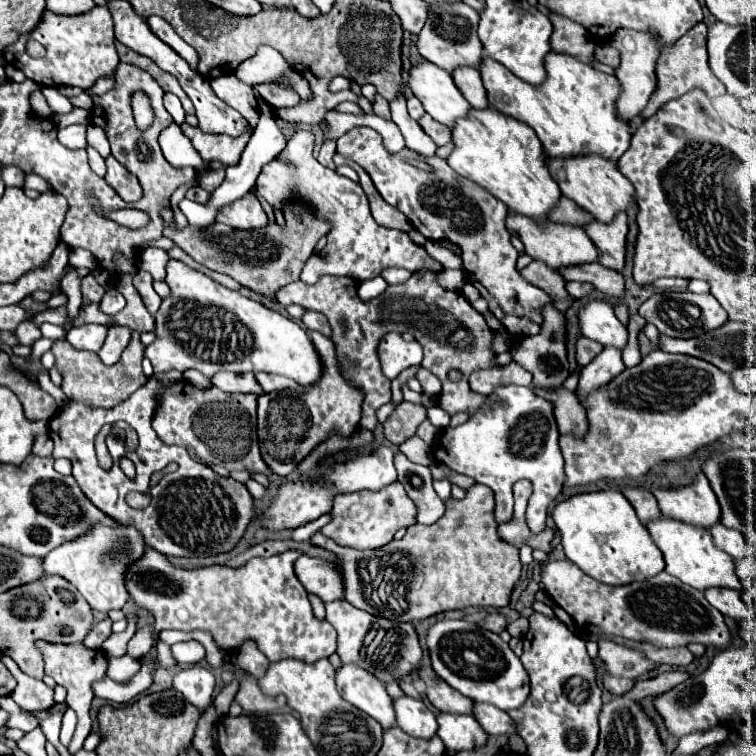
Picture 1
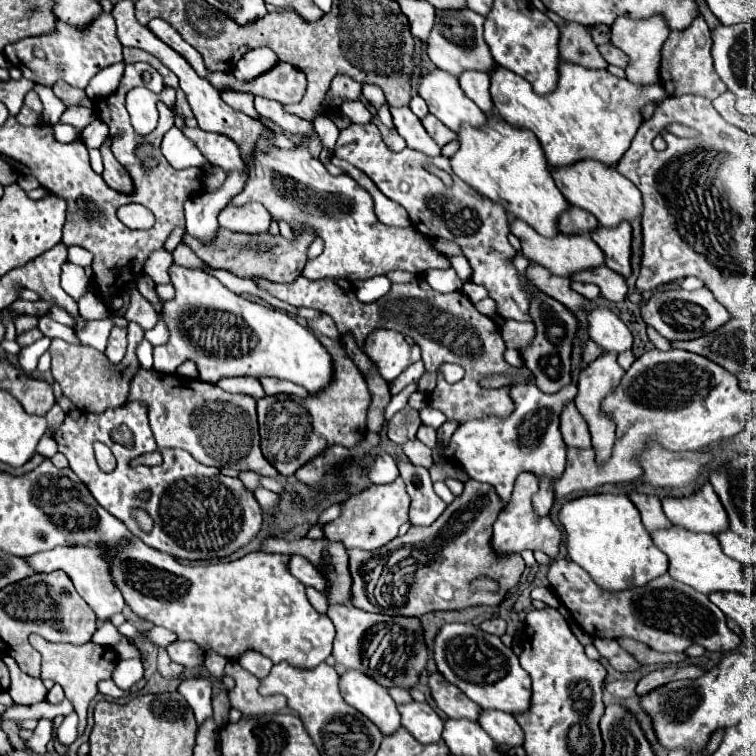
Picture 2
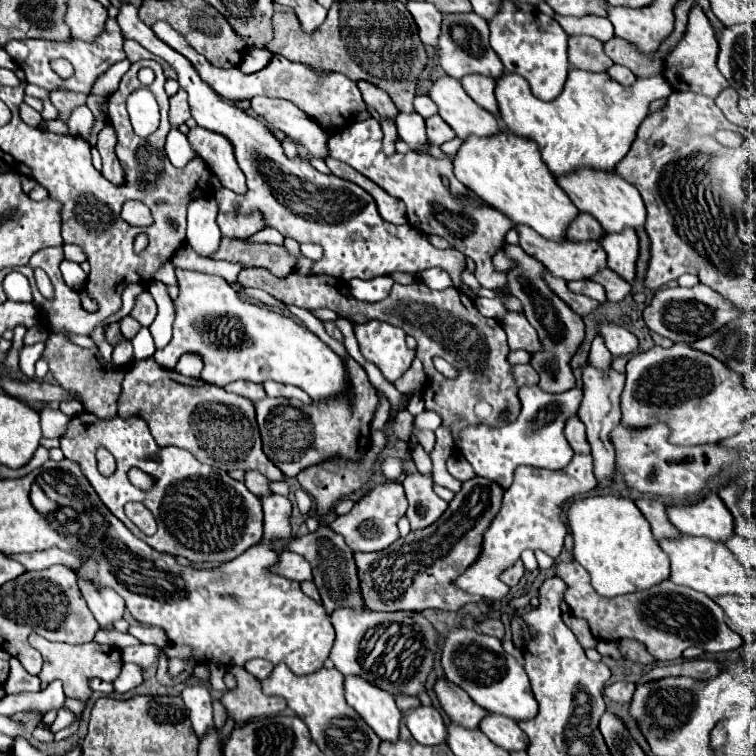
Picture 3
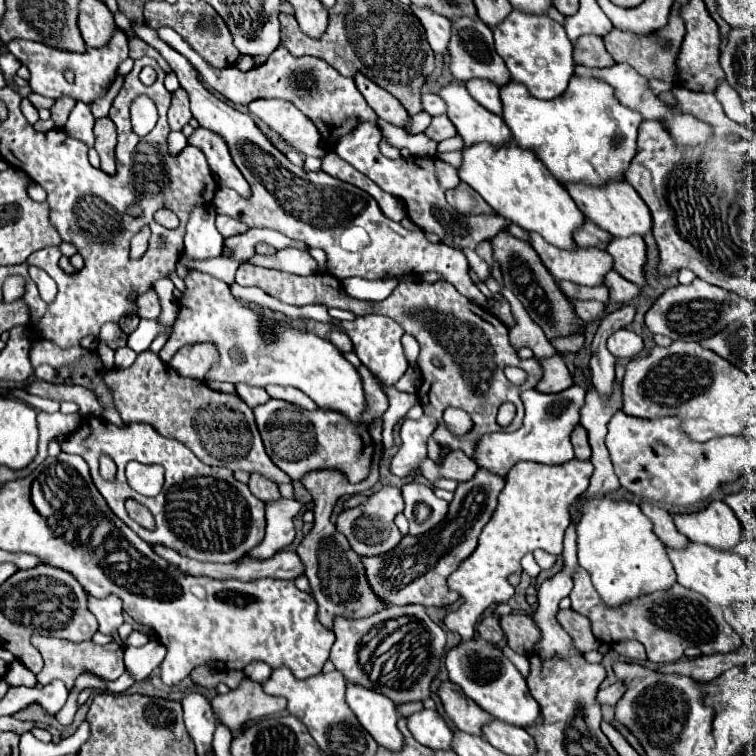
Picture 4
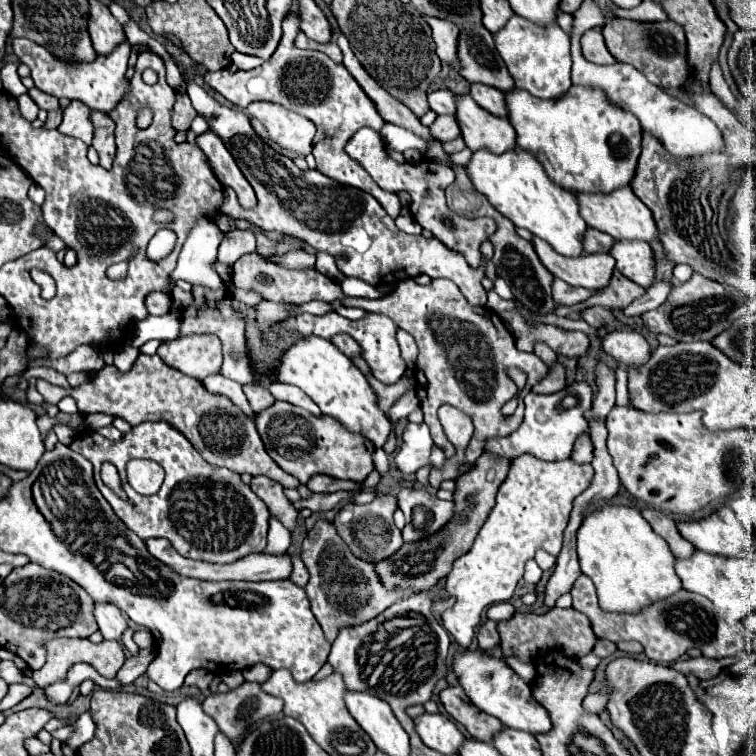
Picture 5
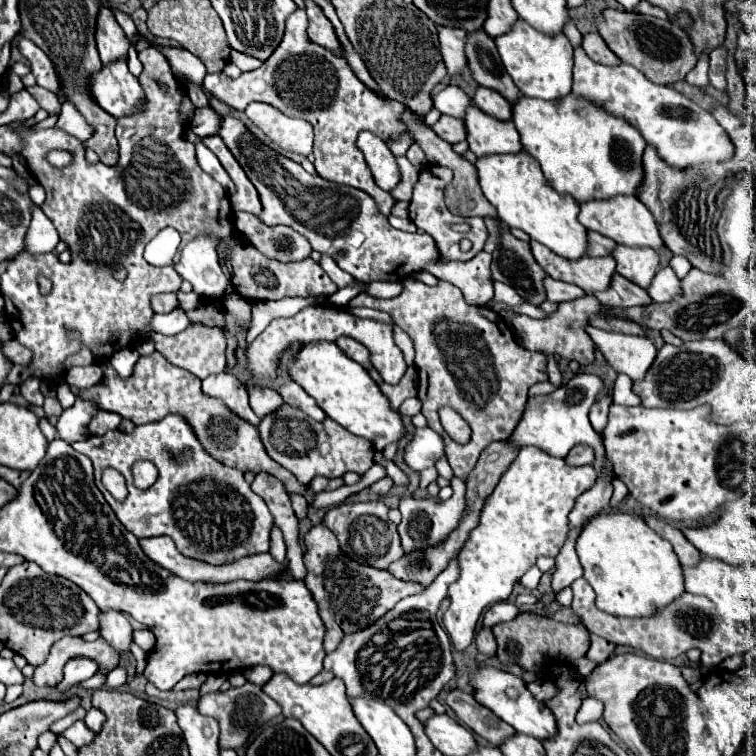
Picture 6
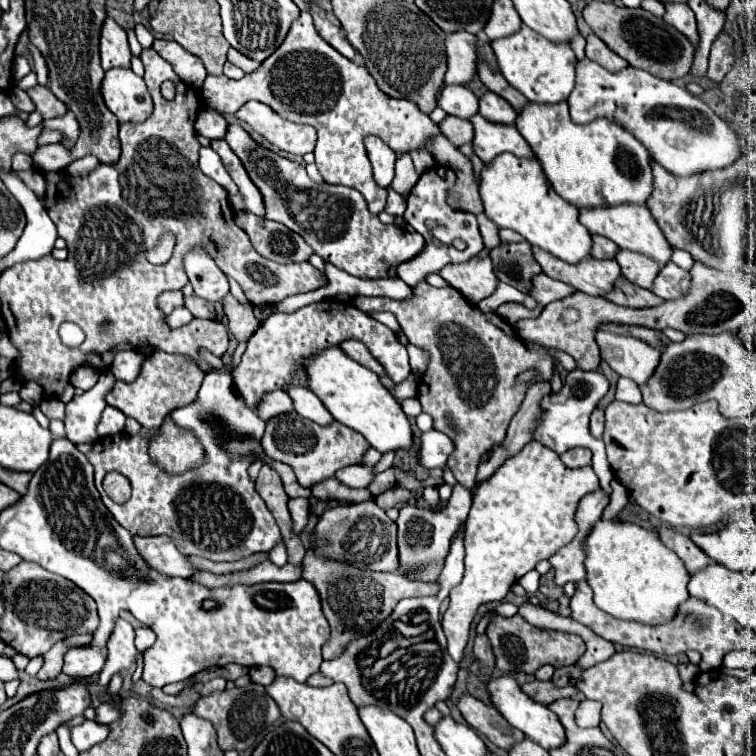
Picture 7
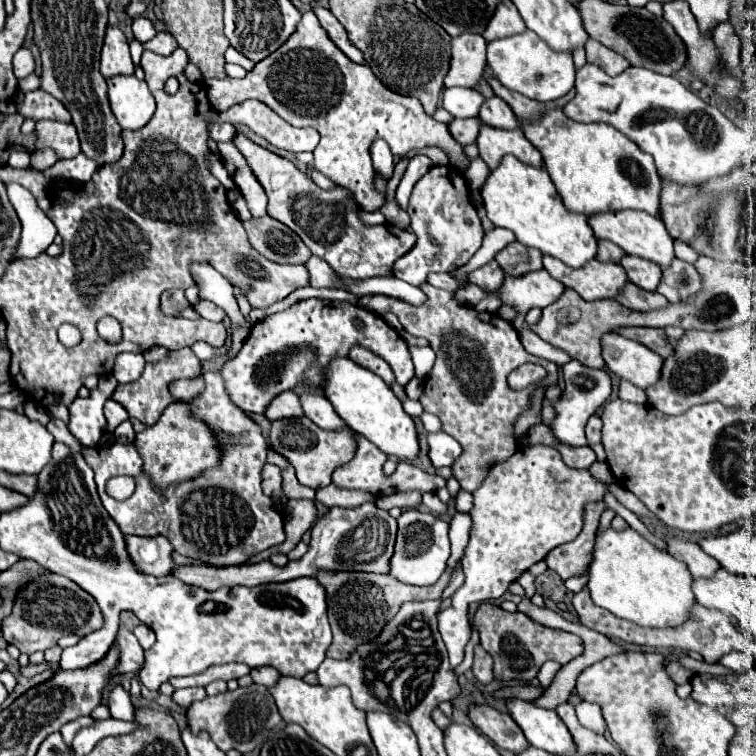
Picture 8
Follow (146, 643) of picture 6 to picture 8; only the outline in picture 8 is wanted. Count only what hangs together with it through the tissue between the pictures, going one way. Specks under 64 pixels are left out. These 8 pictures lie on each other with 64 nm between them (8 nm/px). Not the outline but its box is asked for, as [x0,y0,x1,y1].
[136,624,156,650]

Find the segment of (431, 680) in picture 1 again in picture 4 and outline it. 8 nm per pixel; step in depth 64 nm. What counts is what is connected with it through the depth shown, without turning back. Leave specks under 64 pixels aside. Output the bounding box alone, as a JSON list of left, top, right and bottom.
[438,682,494,736]

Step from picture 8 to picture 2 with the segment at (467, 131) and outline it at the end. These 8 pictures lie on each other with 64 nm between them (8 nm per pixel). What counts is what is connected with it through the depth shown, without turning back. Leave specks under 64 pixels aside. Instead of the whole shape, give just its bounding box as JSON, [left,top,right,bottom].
[422,114,458,146]

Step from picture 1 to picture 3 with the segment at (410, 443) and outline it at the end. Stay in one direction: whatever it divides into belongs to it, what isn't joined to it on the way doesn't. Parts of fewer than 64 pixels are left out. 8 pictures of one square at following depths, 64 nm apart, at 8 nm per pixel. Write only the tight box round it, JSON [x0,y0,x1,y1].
[414,443,432,476]

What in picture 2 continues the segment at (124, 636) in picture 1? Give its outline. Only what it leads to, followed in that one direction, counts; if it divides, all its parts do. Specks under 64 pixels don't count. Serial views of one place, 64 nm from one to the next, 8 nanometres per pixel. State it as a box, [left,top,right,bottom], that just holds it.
[114,642,144,660]

